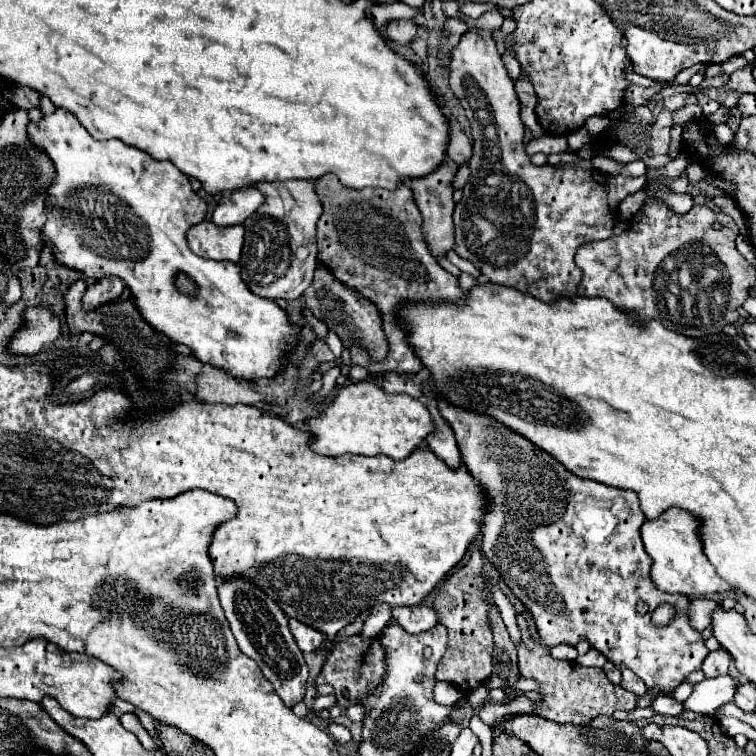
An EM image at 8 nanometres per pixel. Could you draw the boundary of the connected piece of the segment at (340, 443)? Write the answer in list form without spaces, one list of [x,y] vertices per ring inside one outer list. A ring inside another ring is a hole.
[[[366,380],[342,386],[318,416],[306,420],[306,426],[308,426],[308,432],[312,434],[310,450],[314,450],[316,454],[322,454],[322,456],[342,456],[342,454],[378,456],[378,454],[386,454],[394,460],[408,458],[410,452],[414,448],[418,448],[420,444],[424,444],[426,436],[434,430],[428,408],[420,400],[414,400],[404,394],[400,394],[400,396],[386,394],[376,382],[366,382]]]

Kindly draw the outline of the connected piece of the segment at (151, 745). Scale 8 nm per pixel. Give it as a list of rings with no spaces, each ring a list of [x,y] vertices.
[[[122,714],[122,724],[126,726],[126,730],[130,730],[132,734],[138,736],[138,740],[146,746],[146,750],[156,750],[156,742],[152,740],[152,736],[148,734],[148,730],[140,724],[140,720],[136,718],[136,714]]]

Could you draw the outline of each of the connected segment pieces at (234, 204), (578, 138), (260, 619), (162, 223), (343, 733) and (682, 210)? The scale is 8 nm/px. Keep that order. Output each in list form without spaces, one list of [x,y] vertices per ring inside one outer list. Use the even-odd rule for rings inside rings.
[[[256,186],[234,190],[218,202],[212,214],[212,222],[218,226],[242,224],[250,214],[254,214],[254,210],[258,210],[264,204],[264,200],[264,194]]]
[[[580,128],[576,130],[574,134],[568,134],[568,146],[572,150],[578,150],[578,148],[584,148],[584,144],[590,142],[590,132],[586,128]]]
[[[244,576],[228,578],[228,580],[220,578],[218,594],[240,650],[252,660],[256,660],[262,674],[272,682],[274,690],[288,706],[294,706],[296,702],[300,702],[306,690],[308,666],[302,658],[302,650],[296,646],[296,640],[290,632],[284,610],[280,610],[276,600],[268,598],[264,590],[260,590],[258,586],[252,586],[252,582],[248,582],[248,578]]]
[[[62,108],[50,116],[44,116],[38,124],[30,122],[28,136],[52,158],[56,166],[56,178],[48,188],[48,220],[42,228],[42,238],[46,244],[50,242],[52,254],[58,262],[96,280],[106,274],[120,276],[130,288],[142,316],[172,342],[188,346],[198,360],[230,370],[242,380],[272,378],[278,372],[278,368],[284,364],[286,350],[296,340],[296,328],[274,300],[260,298],[248,290],[240,276],[238,264],[226,260],[206,260],[190,252],[184,234],[190,226],[204,220],[208,206],[192,190],[188,178],[176,166],[172,166],[172,162],[154,162],[148,152],[120,140],[96,140],[82,128],[80,120],[72,112]],[[178,272],[184,272],[198,284],[200,294],[194,300],[178,292],[174,284]]]
[[[330,722],[328,732],[330,732],[330,736],[332,736],[338,744],[346,744],[346,742],[350,742],[350,738],[352,738],[348,728],[344,728],[344,726],[340,726],[340,724],[334,724],[334,722]]]
[[[664,192],[662,194],[662,200],[678,214],[686,214],[690,208],[692,208],[692,194],[686,192],[686,194],[676,194],[676,192]]]

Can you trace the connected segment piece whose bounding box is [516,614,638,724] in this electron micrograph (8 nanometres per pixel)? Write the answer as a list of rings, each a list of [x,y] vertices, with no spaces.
[[[518,614],[518,626],[522,630],[522,644],[518,644],[518,662],[520,662],[520,674],[522,678],[534,678],[540,682],[540,694],[544,696],[542,702],[538,702],[538,714],[548,718],[548,720],[554,720],[554,722],[570,722],[570,724],[588,724],[596,714],[614,714],[616,710],[634,710],[636,708],[636,694],[624,690],[622,686],[614,686],[606,674],[600,670],[600,668],[582,668],[578,666],[576,662],[566,662],[566,660],[556,660],[550,656],[550,650],[546,646],[540,646],[536,644],[534,640],[530,640],[530,634],[528,634],[528,626],[526,626],[526,616],[520,616]]]

